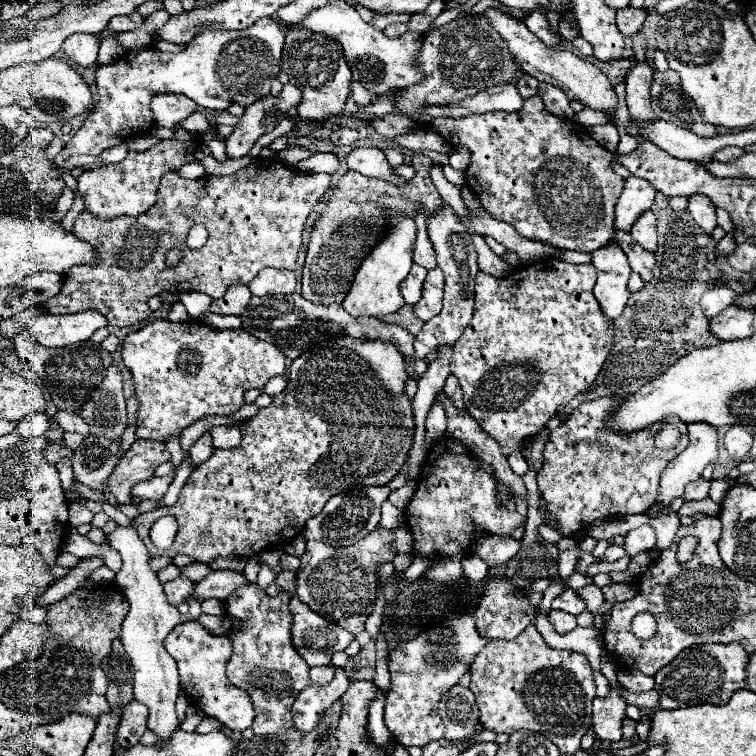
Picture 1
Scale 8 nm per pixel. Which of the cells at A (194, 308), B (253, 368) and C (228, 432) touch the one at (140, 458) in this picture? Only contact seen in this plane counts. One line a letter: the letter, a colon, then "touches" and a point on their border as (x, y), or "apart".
A: apart
B: touches (150, 439)
C: apart

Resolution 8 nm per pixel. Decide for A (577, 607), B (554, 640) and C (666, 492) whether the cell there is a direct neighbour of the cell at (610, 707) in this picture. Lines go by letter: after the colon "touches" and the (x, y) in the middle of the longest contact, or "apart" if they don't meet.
A: apart
B: touches (604, 696)
C: apart

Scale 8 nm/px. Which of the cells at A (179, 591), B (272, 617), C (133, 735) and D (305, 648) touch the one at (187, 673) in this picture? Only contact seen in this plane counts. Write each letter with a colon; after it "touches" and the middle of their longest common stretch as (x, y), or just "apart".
A: apart
B: touches (238, 686)
C: apart
D: apart

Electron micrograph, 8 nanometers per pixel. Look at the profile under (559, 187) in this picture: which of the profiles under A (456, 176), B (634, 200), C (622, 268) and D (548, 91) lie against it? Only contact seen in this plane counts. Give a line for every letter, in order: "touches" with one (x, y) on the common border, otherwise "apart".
A: touches (464, 178)
B: touches (615, 206)
C: touches (600, 247)
D: touches (550, 112)

